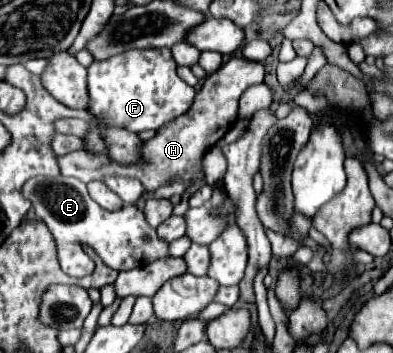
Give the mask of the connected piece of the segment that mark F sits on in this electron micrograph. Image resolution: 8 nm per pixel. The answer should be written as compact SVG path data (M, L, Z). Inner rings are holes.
M131 49L111 55L103 61L95 59L87 67L87 111L93 115L89 121L87 137L83 137L83 149L89 153L107 153L103 141L103 125L127 129L131 133L157 131L167 121L187 113L191 101L195 101L195 87L181 81L175 73L177 65L169 49Z

